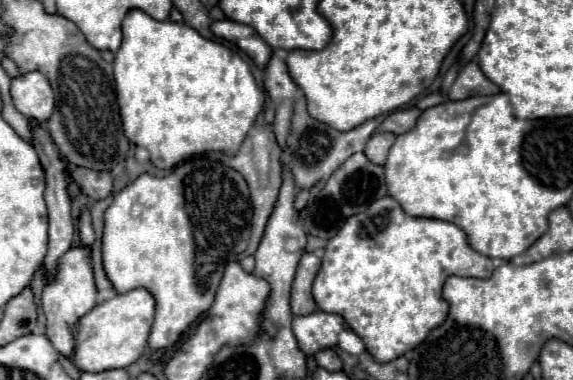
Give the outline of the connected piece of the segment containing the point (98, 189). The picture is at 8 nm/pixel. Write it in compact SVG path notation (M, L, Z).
M76 167L76 169L72 169L72 175L76 175L76 183L80 183L80 187L84 187L84 193L92 201L106 199L112 193L114 177L106 171L92 171L92 169L84 169L84 167Z

